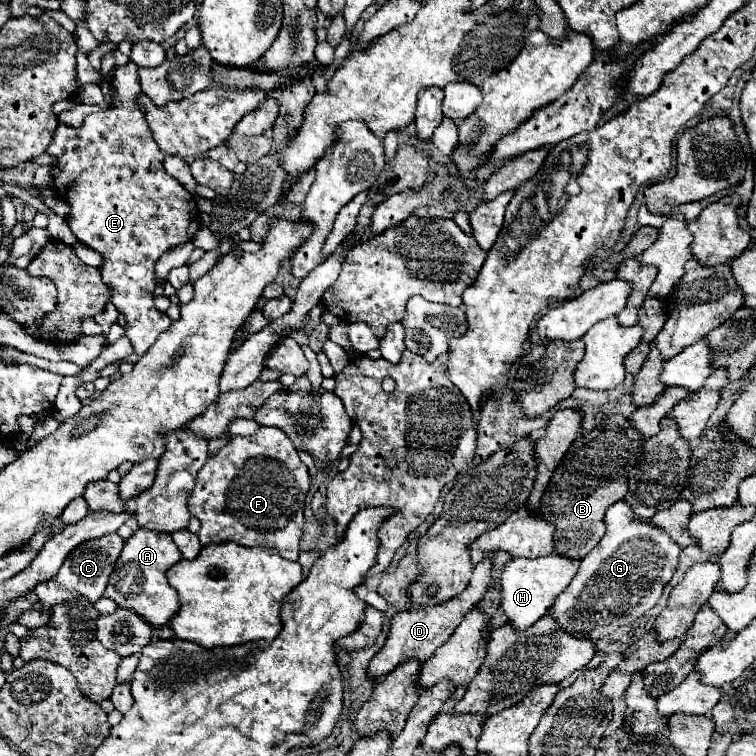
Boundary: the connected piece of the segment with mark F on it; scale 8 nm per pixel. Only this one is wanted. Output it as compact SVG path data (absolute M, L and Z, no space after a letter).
M259 426L253 436L231 436L231 440L209 456L197 474L197 484L189 496L189 512L199 518L199 540L203 546L219 542L235 542L241 546L275 548L287 560L297 560L303 530L303 504L311 486L309 468L297 456L289 436L275 426Z

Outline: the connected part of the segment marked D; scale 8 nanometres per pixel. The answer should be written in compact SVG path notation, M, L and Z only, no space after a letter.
M485 554L483 562L479 562L473 568L473 576L471 582L467 584L467 588L455 596L453 600L445 602L445 604L437 604L437 606L429 606L429 608L419 608L419 610L403 610L397 612L391 618L391 626L389 626L389 634L387 640L383 644L383 648L373 656L373 660L369 662L367 668L367 678L369 680L379 680L383 676L387 676L393 668L397 668L403 662L409 660L427 660L429 656L433 656L433 652L445 642L449 640L449 636L455 632L455 628L461 624L461 620L469 614L469 610L483 600L487 588L491 582L491 554Z

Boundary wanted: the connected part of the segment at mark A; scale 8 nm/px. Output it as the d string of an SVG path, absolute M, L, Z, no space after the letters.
M137 528L137 532L125 540L121 556L115 564L113 576L107 584L105 596L115 600L119 606L129 606L141 618L145 618L153 628L163 626L179 608L177 592L169 586L165 572L181 560L181 552L167 532L153 532L147 528Z

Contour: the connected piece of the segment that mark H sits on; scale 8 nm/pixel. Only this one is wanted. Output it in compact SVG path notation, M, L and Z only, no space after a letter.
M551 554L547 558L513 558L501 574L501 610L507 616L507 622L513 630L527 630L533 622L537 622L549 610L549 604L561 594L577 572L577 562L567 560L559 554Z

